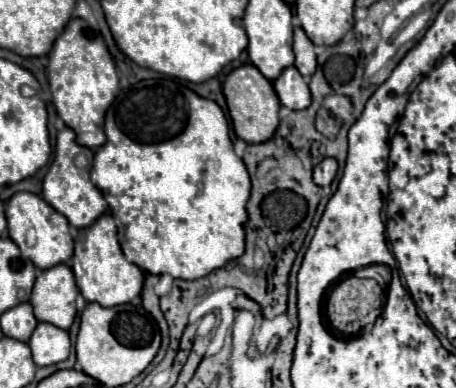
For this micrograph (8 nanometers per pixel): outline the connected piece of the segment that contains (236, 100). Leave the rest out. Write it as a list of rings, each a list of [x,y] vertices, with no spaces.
[[[244,64],[236,70],[232,70],[224,82],[224,96],[226,96],[228,114],[232,118],[234,132],[240,140],[244,140],[248,144],[260,144],[260,142],[266,142],[268,138],[272,138],[272,134],[276,132],[278,122],[280,122],[280,118],[278,118],[280,100],[276,98],[272,82],[266,80],[256,66]]]

